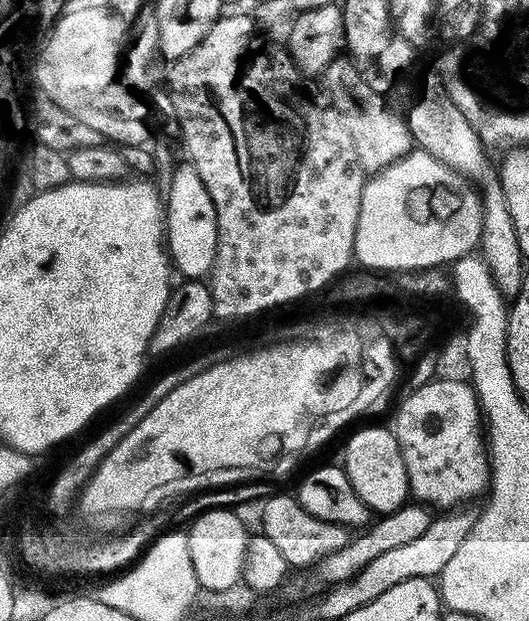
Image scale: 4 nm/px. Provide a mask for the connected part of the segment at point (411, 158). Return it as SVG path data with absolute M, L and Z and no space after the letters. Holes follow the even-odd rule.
M413 150L408 155L403 156L398 162L394 162L390 166L386 166L381 172L369 175L364 182L362 190L362 202L358 210L358 230L354 238L354 246L356 247L354 256L357 261L361 260L368 268L377 268L380 272L390 272L397 274L399 272L410 272L416 269L439 269L439 264L445 266L451 265L453 261L460 260L464 256L475 253L480 243L480 235L482 234L482 218L484 217L484 207L480 205L480 197L477 189L473 187L464 177L459 176L456 172L451 172L446 166L442 166L434 158L430 158L430 154ZM440 184L448 192L440 192Z

